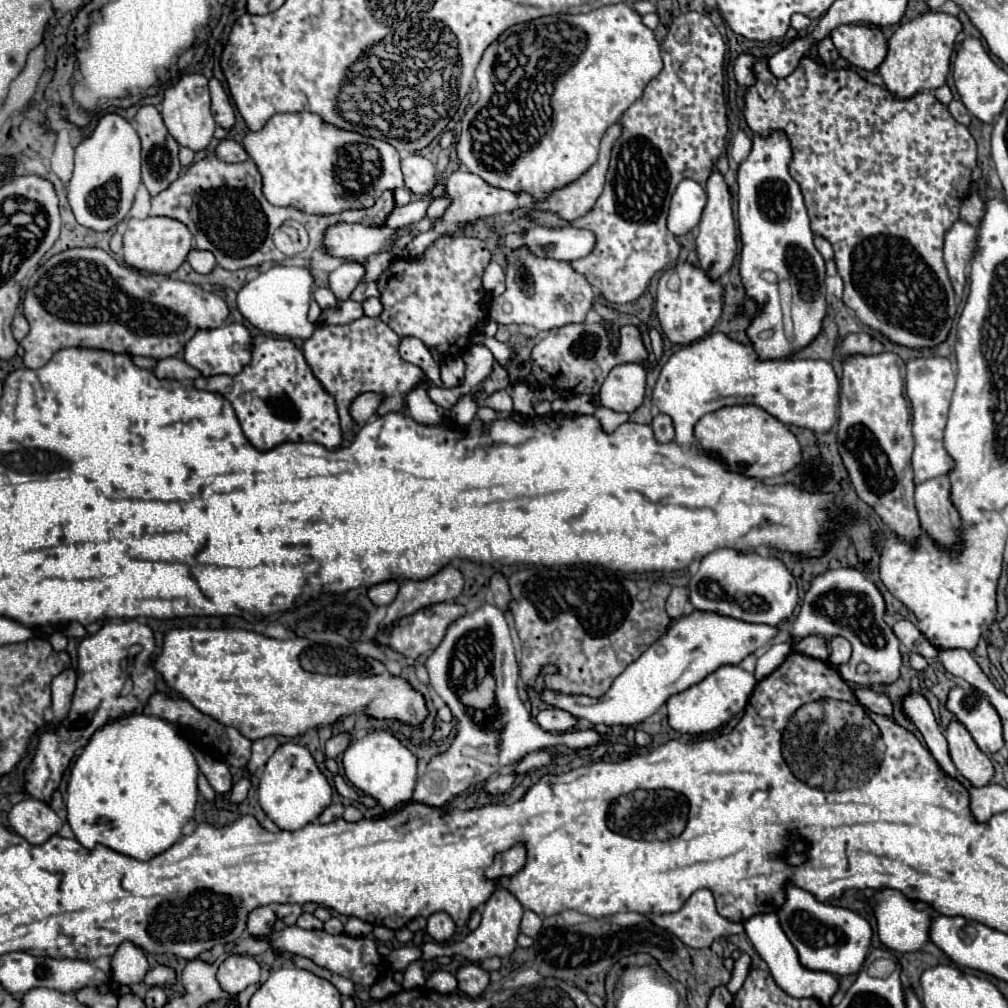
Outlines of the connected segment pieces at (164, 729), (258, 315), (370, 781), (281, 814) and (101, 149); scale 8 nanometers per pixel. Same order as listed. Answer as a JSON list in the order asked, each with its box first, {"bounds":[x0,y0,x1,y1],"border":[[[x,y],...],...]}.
[{"bounds":[66,715,197,861],"border":[[[130,715],[122,721],[112,721],[90,737],[72,767],[66,797],[68,823],[86,849],[104,845],[122,855],[148,861],[182,837],[182,827],[192,819],[196,809],[197,778],[194,755],[170,723],[152,715]]]},{"bounds":[238,265,314,339],"border":[[[308,265],[302,267],[272,267],[266,273],[260,273],[256,279],[248,281],[238,291],[238,309],[254,327],[264,333],[274,333],[280,337],[300,337],[308,339],[314,331],[314,325],[306,319],[306,311],[312,299],[314,275]]]},{"bounds":[342,731,416,813],"border":[[[386,731],[364,735],[344,751],[342,765],[348,781],[356,789],[374,797],[386,813],[402,807],[406,801],[412,801],[412,791],[416,785],[416,755],[410,753],[394,735]]]},{"bounds":[258,743,332,831],"border":[[[286,743],[276,749],[264,767],[258,785],[258,801],[264,813],[284,831],[298,831],[320,817],[322,809],[332,803],[332,787],[318,769],[310,751],[296,743]]]},{"bounds":[68,113,140,231],"border":[[[114,113],[100,117],[92,135],[76,147],[74,175],[68,187],[76,221],[92,231],[110,231],[128,217],[140,181],[140,139],[134,127]]]}]

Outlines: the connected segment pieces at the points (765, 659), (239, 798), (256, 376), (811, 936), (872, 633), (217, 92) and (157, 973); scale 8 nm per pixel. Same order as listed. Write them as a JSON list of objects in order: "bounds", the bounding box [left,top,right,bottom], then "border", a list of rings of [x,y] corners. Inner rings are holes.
[{"bounds":[754,637,794,681],"border":[[[788,637],[788,639],[782,641],[782,643],[774,643],[774,645],[758,659],[758,665],[756,665],[756,671],[754,671],[754,673],[758,676],[759,681],[762,681],[764,677],[768,677],[774,669],[778,669],[778,665],[782,665],[782,661],[790,655],[792,645],[794,645],[794,639]]]},{"bounds":[230,779,250,803],"border":[[[242,779],[238,781],[234,787],[232,787],[232,793],[230,793],[230,801],[232,803],[242,803],[246,799],[246,793],[250,789],[250,781],[248,779]]]},{"bounds":[194,335,342,451],"border":[[[254,335],[252,359],[242,373],[230,377],[198,377],[194,387],[210,393],[220,393],[230,401],[242,425],[246,439],[258,451],[270,451],[280,443],[320,443],[334,451],[342,447],[340,419],[334,399],[322,389],[312,375],[302,351],[290,341],[268,335]]]},{"bounds":[776,883,872,975],"border":[[[786,883],[786,901],[776,915],[804,967],[814,971],[830,971],[832,975],[852,975],[862,969],[872,943],[872,927],[858,913],[820,903],[812,893],[806,893],[794,883]]]},{"bounds":[792,567,900,685],"border":[[[838,567],[828,569],[816,575],[806,591],[802,601],[798,619],[792,629],[794,639],[802,639],[808,635],[842,635],[852,643],[852,661],[840,665],[840,675],[850,683],[860,685],[878,685],[878,683],[894,683],[900,677],[900,641],[894,635],[892,627],[884,621],[886,603],[876,587],[876,583],[854,567]],[[858,665],[868,665],[866,673],[858,673]]]},{"bounds":[210,79,234,129],"border":[[[210,79],[210,97],[212,97],[212,115],[222,129],[232,129],[234,127],[234,109],[222,89],[222,85],[216,79]]]},{"bounds":[144,967,174,987],"border":[[[154,967],[146,973],[144,977],[144,983],[148,987],[154,987],[154,985],[166,985],[166,983],[174,983],[174,971],[170,967]]]}]

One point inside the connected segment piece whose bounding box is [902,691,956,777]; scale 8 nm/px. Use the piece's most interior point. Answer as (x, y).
(915, 706)

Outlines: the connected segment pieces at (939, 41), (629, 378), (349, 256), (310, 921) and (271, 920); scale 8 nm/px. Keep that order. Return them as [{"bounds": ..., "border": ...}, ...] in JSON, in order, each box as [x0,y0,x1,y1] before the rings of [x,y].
[{"bounds":[878,11,960,99],"border":[[[928,11],[900,25],[896,33],[888,39],[888,55],[884,63],[878,67],[884,85],[900,99],[912,97],[920,91],[932,91],[942,87],[950,71],[950,55],[954,51],[954,41],[960,31],[960,19],[940,11]]]},{"bounds":[598,363,646,413],"border":[[[636,363],[614,367],[602,383],[598,401],[616,413],[632,413],[642,405],[646,387],[646,369]]]},{"bounds":[322,223,398,265],"border":[[[334,223],[326,229],[322,247],[330,257],[364,265],[370,255],[390,251],[398,237],[398,229],[388,225]]]},{"bounds":[296,913,322,929],"border":[[[302,913],[302,917],[298,917],[296,925],[302,929],[322,929],[322,921],[316,919],[312,913]]]},{"bounds":[246,905,276,937],"border":[[[264,905],[264,907],[256,907],[254,911],[248,913],[246,931],[248,931],[250,935],[260,937],[260,935],[266,935],[266,933],[272,929],[274,923],[276,923],[276,915],[274,915],[272,907],[268,907],[268,905]]]}]

